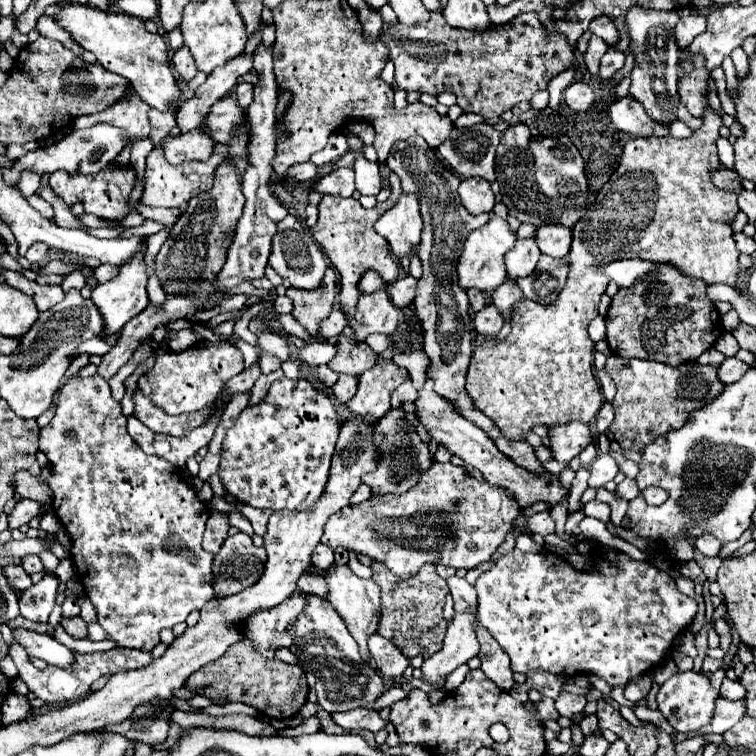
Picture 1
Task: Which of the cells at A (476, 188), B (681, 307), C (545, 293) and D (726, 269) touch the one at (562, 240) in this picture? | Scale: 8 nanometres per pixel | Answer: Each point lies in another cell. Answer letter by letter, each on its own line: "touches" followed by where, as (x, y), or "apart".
A: apart
B: apart
C: touches (550, 257)
D: touches (571, 243)

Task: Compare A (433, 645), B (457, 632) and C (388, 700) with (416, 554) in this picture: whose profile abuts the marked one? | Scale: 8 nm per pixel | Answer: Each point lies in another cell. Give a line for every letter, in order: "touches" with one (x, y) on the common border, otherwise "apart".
A: touches (401, 577)
B: apart
C: apart

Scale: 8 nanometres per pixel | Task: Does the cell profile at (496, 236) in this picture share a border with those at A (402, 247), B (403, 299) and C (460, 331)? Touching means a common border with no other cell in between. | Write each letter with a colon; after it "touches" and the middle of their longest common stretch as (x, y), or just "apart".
A: apart
B: apart
C: touches (460, 254)

